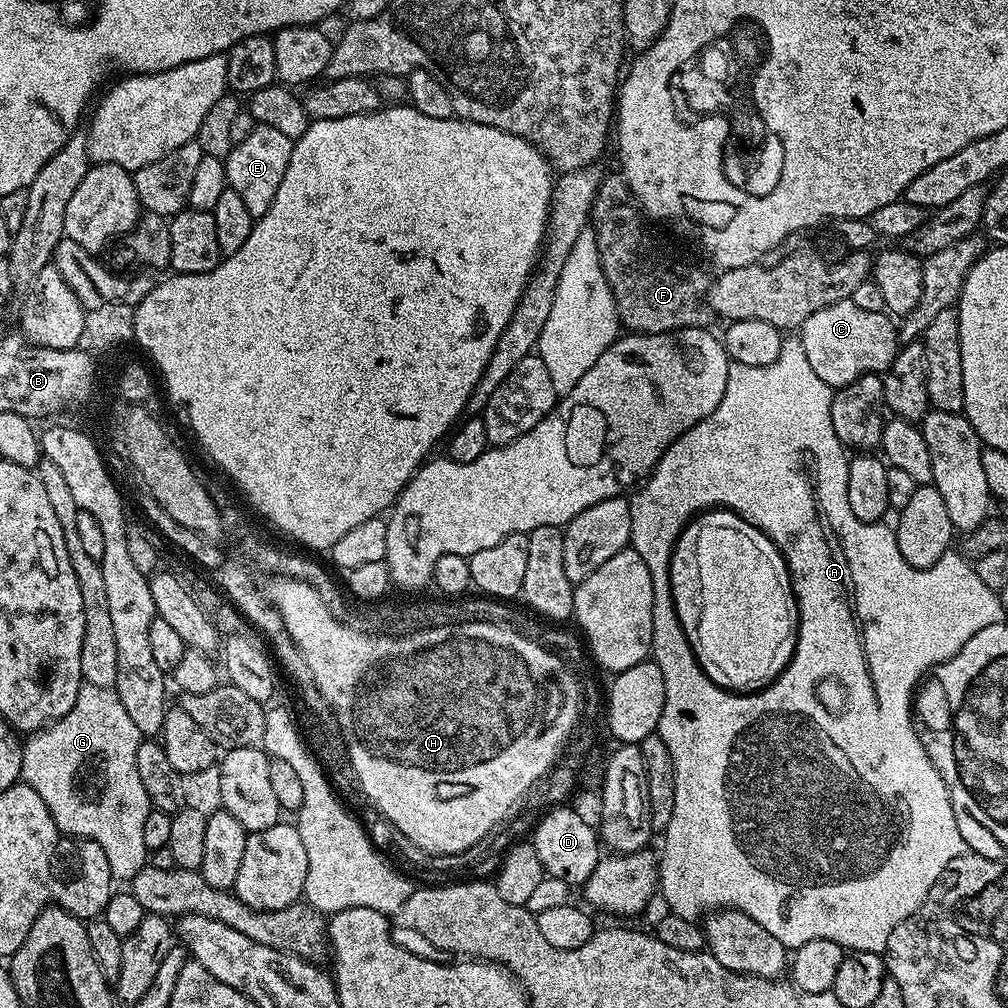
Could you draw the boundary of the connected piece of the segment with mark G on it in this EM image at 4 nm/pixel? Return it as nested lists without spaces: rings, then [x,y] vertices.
[[[83,683],[70,714],[58,718],[47,728],[31,733],[22,744],[20,774],[23,783],[38,790],[61,834],[93,840],[102,846],[106,862],[110,862],[112,879],[116,882],[131,881],[132,876],[145,868],[150,860],[146,842],[142,842],[142,826],[148,817],[150,805],[146,789],[142,787],[142,778],[138,778],[136,755],[141,739],[138,726],[134,726],[130,714],[126,714],[126,706],[122,706],[112,688]]]

